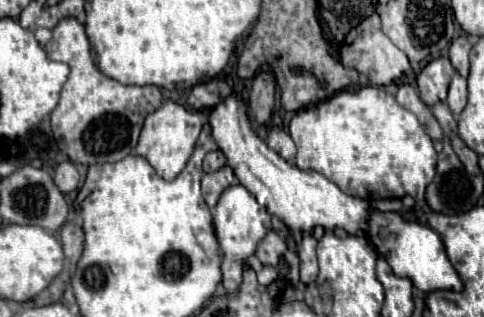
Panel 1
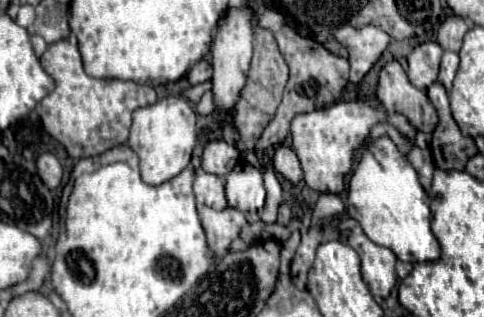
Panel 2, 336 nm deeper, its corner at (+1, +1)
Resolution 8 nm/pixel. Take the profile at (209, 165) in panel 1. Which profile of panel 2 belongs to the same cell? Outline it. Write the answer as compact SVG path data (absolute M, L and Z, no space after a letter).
M213 140L213 142L207 142L205 148L203 148L203 170L205 172L211 172L215 176L227 176L235 164L239 162L239 150L233 146L233 144L227 144L225 140Z

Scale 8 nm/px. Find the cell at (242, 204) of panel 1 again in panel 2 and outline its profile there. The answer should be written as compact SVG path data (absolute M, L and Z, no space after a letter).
M239 162L227 176L225 194L231 208L237 208L241 212L261 212L265 204L265 186L261 172L247 162Z

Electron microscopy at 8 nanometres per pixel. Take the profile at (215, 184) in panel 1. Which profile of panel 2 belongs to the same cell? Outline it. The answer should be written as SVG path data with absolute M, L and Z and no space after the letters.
M199 172L193 182L193 194L199 204L209 206L213 210L225 210L227 200L223 186L225 186L225 178L219 178L209 172Z

